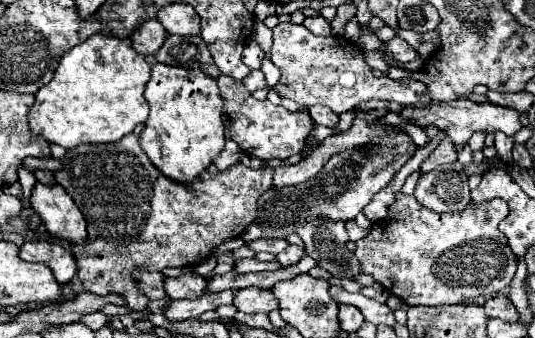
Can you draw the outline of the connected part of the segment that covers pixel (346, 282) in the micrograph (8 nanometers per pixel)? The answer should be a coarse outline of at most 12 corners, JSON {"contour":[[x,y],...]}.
{"contour":[[351,279],[328,280],[330,285],[344,287],[351,293],[359,292],[363,288],[361,284]]}

